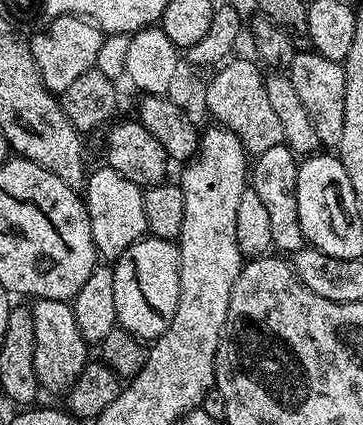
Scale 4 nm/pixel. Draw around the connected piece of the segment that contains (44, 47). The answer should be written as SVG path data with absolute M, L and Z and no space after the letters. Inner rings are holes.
M57 16L50 21L48 28L43 28L34 37L30 37L33 62L37 62L37 70L41 74L41 82L50 92L61 94L69 90L69 85L76 78L81 78L88 70L100 62L99 55L103 52L103 31L81 16Z

